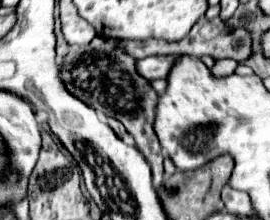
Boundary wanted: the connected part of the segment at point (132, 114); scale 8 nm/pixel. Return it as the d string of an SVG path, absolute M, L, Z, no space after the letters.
M73 48L65 54L61 62L61 80L75 98L83 100L93 110L103 108L107 116L113 116L127 128L127 132L135 138L139 152L147 158L151 166L153 182L159 186L163 178L163 154L157 134L153 130L157 92L153 90L149 80L137 72L137 60L119 48L111 48L109 52L101 52L95 48L79 48L79 50Z

